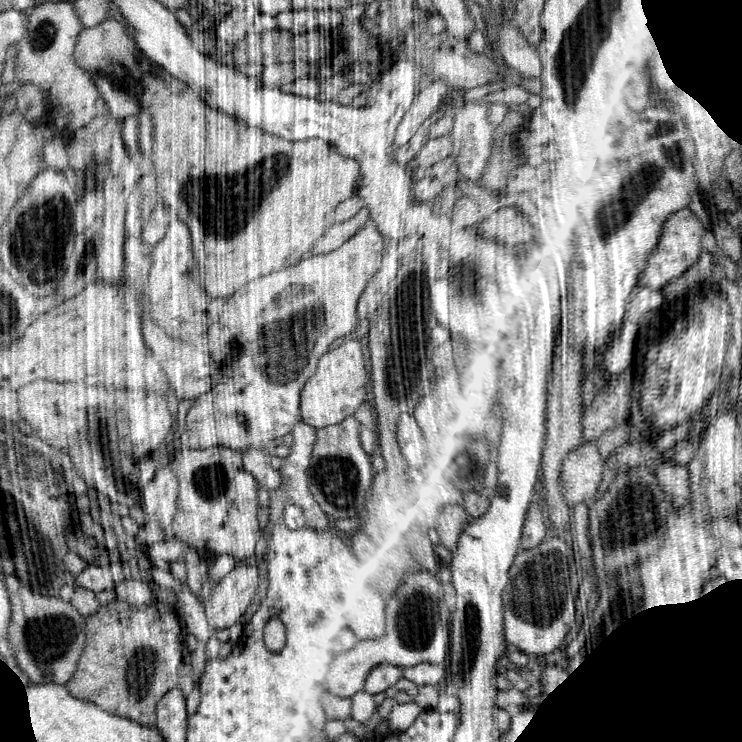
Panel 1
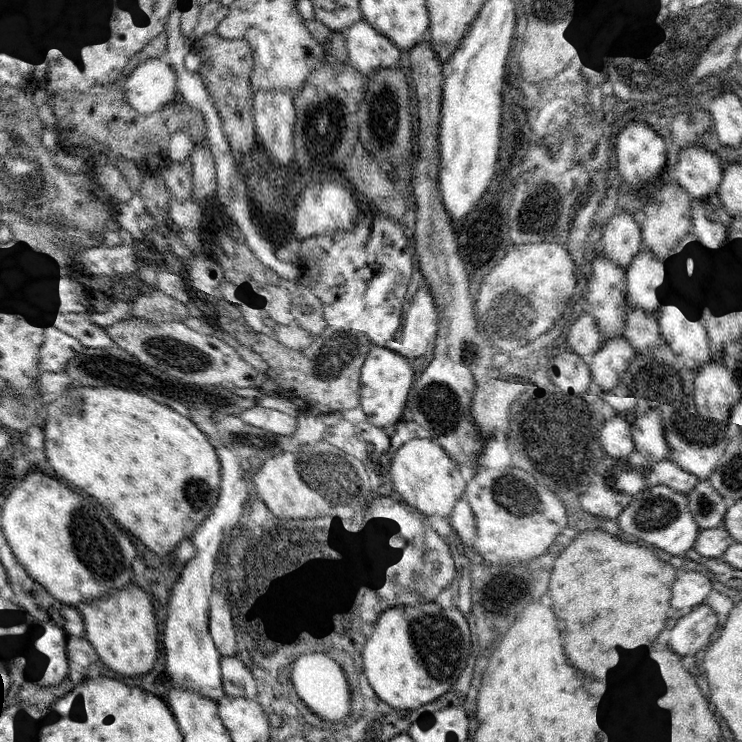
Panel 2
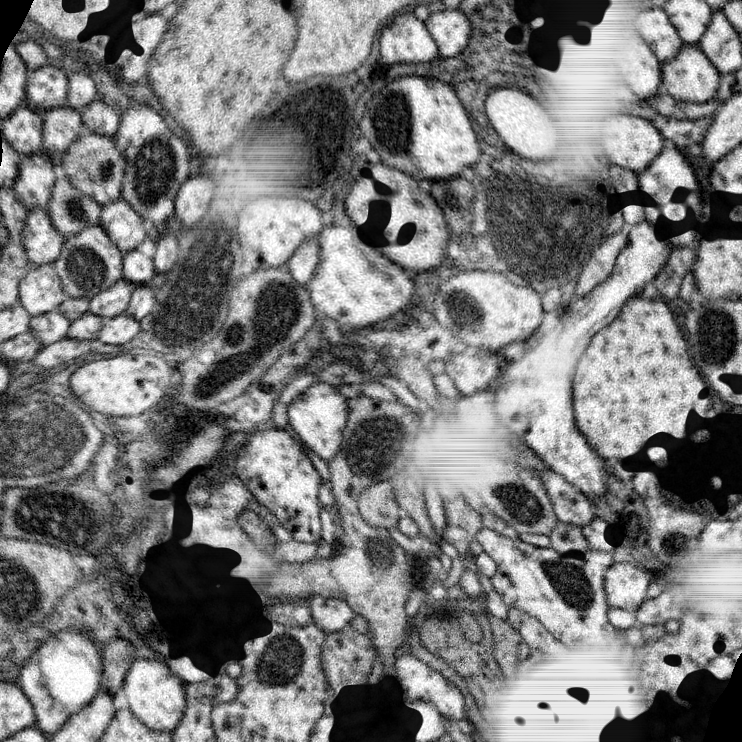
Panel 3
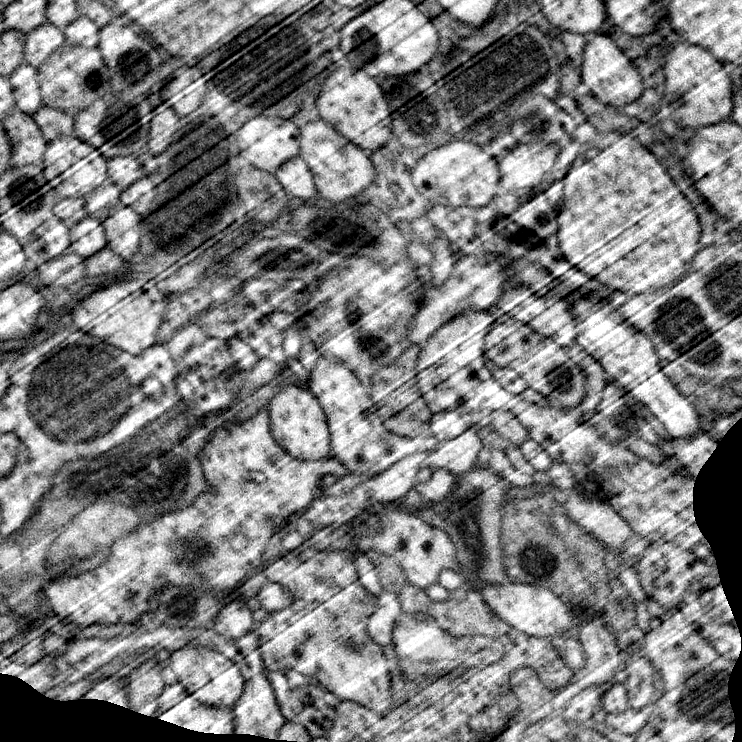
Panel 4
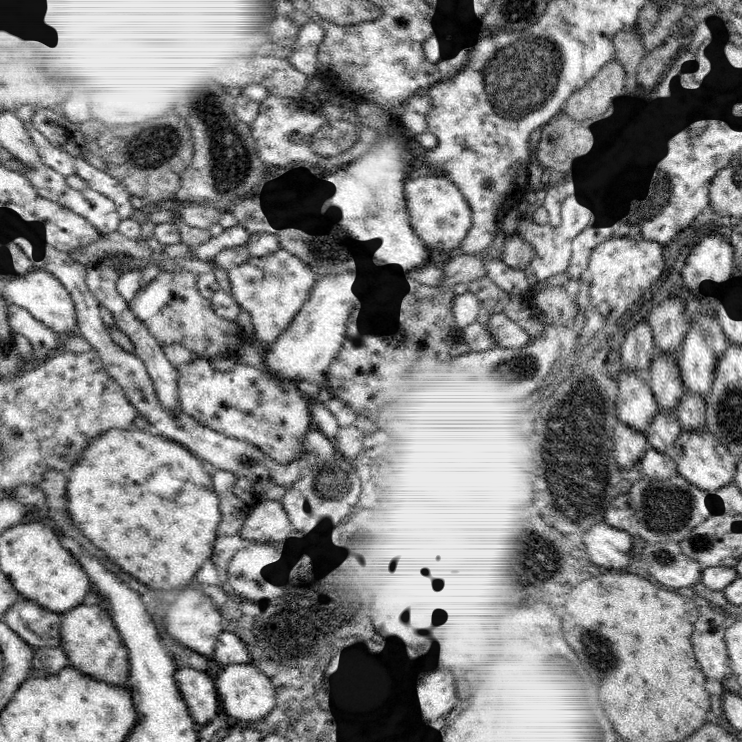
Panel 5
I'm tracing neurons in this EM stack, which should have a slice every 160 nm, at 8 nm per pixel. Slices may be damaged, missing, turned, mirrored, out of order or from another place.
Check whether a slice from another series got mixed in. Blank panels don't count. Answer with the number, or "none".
1

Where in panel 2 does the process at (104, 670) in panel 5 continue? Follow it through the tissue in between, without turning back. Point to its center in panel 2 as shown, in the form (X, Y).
(125, 637)

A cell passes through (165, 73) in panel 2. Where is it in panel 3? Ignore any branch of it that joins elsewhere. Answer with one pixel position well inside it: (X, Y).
(419, 680)

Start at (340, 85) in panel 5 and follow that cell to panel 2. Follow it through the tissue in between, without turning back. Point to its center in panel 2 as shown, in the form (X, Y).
(283, 49)

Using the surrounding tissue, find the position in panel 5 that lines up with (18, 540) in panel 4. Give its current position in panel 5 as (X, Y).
(673, 50)

